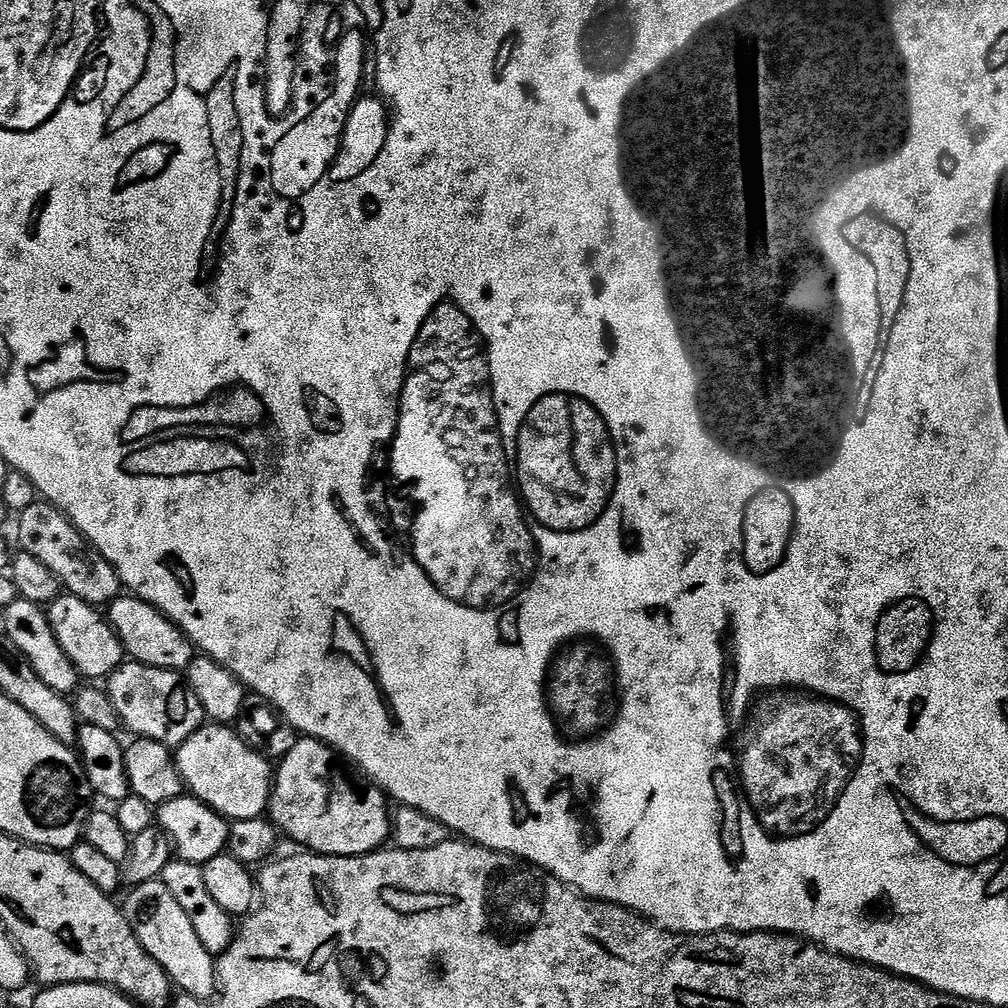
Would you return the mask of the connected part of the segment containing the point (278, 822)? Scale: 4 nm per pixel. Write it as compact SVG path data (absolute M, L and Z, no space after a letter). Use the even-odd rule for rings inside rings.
M311 738L297 739L296 743L289 748L279 761L278 767L274 772L274 783L272 786L272 796L268 799L267 815L270 817L273 825L278 829L281 837L289 836L296 844L305 844L307 851L321 856L365 856L367 852L379 852L389 843L392 834L393 813L388 812L389 797L382 791L377 784L372 783L355 764L344 759L336 749L331 748L329 744L323 744L321 740Z

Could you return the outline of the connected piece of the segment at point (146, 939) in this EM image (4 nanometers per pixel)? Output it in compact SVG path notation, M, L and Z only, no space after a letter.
M160 878L137 884L131 889L128 901L123 901L122 911L128 917L141 946L162 966L164 973L183 995L194 996L207 1002L217 995L216 960L202 944L186 911L178 906L177 899Z

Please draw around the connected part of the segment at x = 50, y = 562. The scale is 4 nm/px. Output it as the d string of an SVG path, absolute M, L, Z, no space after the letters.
M37 502L34 506L26 506L17 520L20 520L16 524L19 547L51 570L60 579L67 595L82 598L93 606L107 606L121 595L122 585L114 566L102 558L100 551L53 504Z

